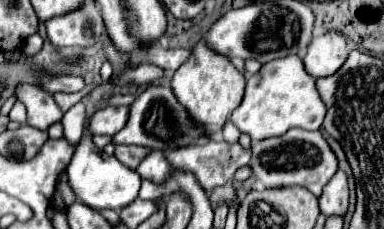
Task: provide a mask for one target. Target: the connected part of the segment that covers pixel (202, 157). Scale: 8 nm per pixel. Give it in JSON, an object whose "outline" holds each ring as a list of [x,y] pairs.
{"outline":[[[208,141],[204,145],[186,145],[168,151],[166,159],[174,171],[190,169],[208,193],[210,189],[232,181],[236,169],[248,165],[250,151],[244,151],[240,143],[228,145],[226,141]]]}

